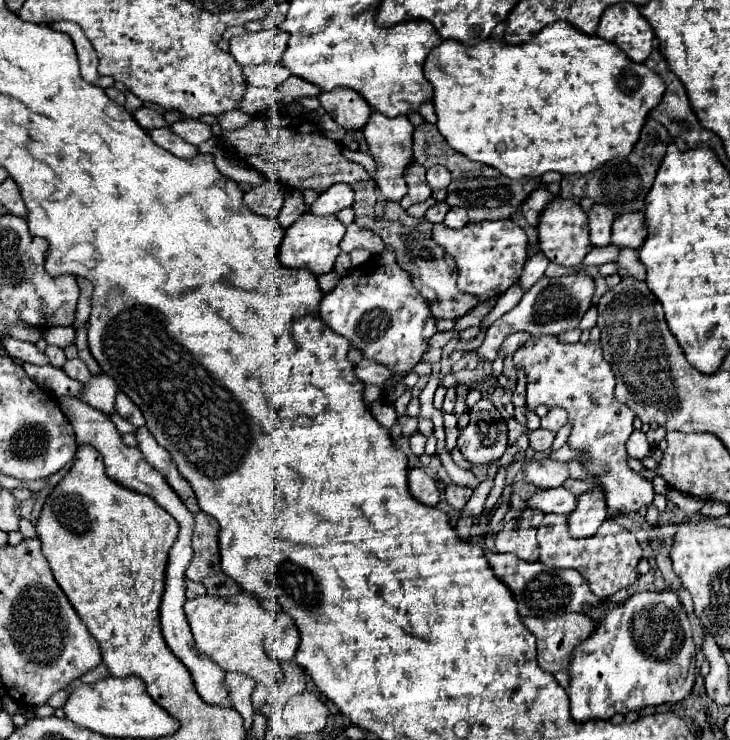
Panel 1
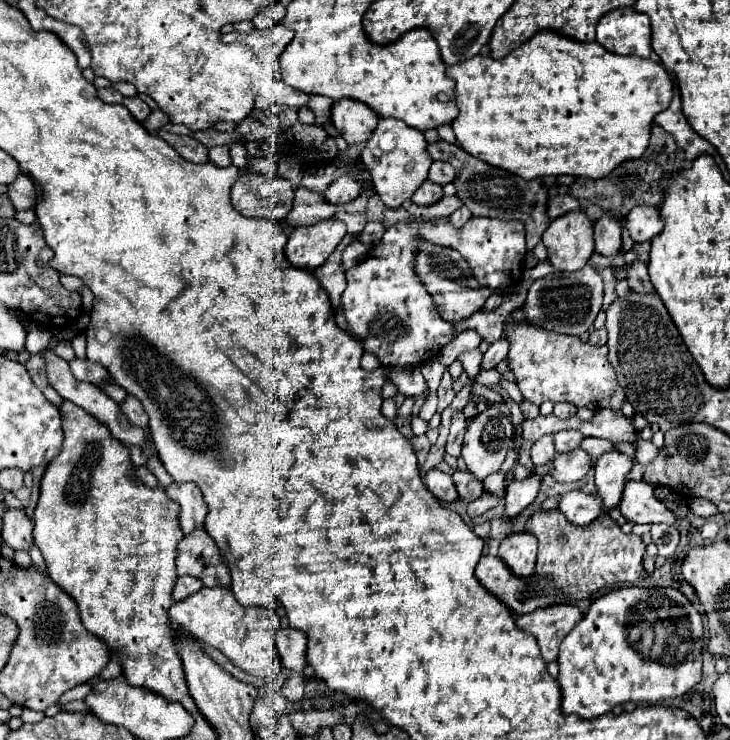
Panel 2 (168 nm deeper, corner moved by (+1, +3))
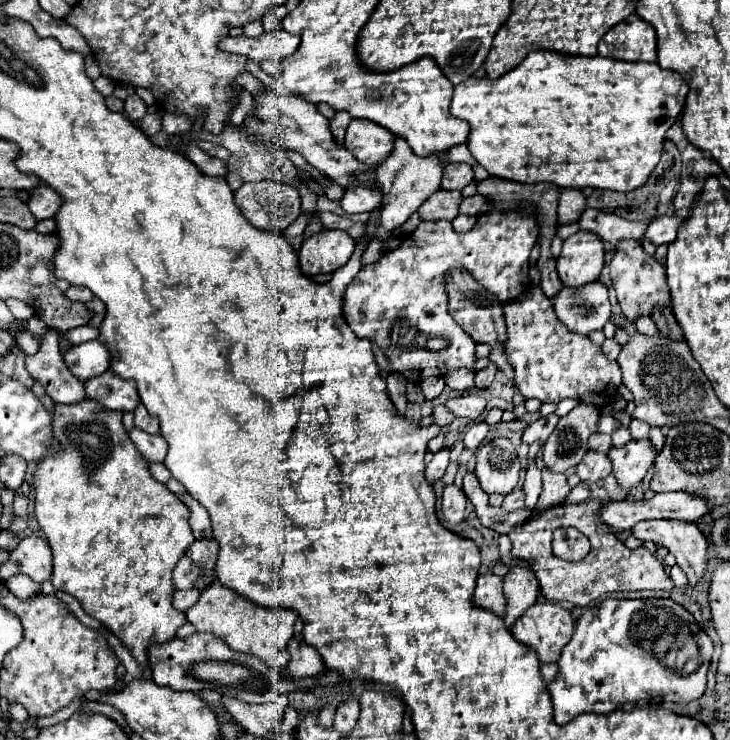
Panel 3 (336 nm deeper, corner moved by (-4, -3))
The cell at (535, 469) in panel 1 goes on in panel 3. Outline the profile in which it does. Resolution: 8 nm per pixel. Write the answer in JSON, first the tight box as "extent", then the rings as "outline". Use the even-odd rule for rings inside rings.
{"extent":[578,451,612,483],"outline":[[[588,451],[586,457],[582,459],[582,463],[578,465],[578,477],[584,483],[594,483],[594,481],[602,481],[604,477],[608,477],[612,473],[612,463],[608,459],[606,453],[598,453],[598,451]]]}

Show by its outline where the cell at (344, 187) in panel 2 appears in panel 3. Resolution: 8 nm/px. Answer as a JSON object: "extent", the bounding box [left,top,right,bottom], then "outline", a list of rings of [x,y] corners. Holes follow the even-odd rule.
{"extent":[340,187,382,215],"outline":[[[350,187],[346,189],[340,205],[344,209],[344,213],[352,215],[352,213],[370,213],[374,209],[378,209],[382,203],[382,195],[380,189],[370,189],[370,187]]]}

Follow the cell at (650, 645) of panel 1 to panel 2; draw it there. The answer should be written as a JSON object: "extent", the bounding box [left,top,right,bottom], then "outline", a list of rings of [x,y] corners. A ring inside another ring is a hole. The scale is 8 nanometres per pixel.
{"extent":[559,587,703,719],"outline":[[[625,587],[625,589],[613,589],[611,593],[595,599],[589,607],[589,611],[585,613],[585,617],[581,619],[581,623],[563,639],[561,647],[559,647],[559,685],[561,685],[561,695],[563,695],[563,713],[575,713],[581,719],[595,719],[599,715],[609,713],[615,705],[623,705],[623,703],[647,703],[647,705],[655,705],[661,699],[671,699],[671,697],[679,697],[685,695],[687,691],[691,691],[699,681],[701,681],[701,649],[703,649],[703,619],[697,613],[697,609],[691,605],[691,601],[675,587]]]}

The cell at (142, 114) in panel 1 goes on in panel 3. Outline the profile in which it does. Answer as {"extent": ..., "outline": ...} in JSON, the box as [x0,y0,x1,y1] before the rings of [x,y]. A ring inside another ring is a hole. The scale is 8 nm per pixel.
{"extent":[124,93,146,121],"outline":[[[134,93],[134,95],[130,95],[130,97],[124,101],[124,111],[128,113],[128,117],[130,117],[132,121],[136,121],[136,119],[140,119],[140,117],[146,113],[146,103]]]}

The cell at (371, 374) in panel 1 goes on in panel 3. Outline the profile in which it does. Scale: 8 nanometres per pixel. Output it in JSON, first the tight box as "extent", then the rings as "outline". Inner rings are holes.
{"extent":[446,395,486,421],"outline":[[[464,395],[460,399],[448,399],[446,407],[458,417],[476,421],[486,411],[486,399],[478,397],[478,395]]]}

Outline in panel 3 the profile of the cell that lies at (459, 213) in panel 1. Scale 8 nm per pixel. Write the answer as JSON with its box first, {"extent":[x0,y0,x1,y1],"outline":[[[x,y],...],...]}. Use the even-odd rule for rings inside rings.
{"extent":[452,215,476,233],"outline":[[[458,215],[458,217],[452,221],[454,231],[458,231],[458,233],[470,231],[470,229],[474,227],[474,223],[476,223],[476,217],[472,217],[472,215]]]}

